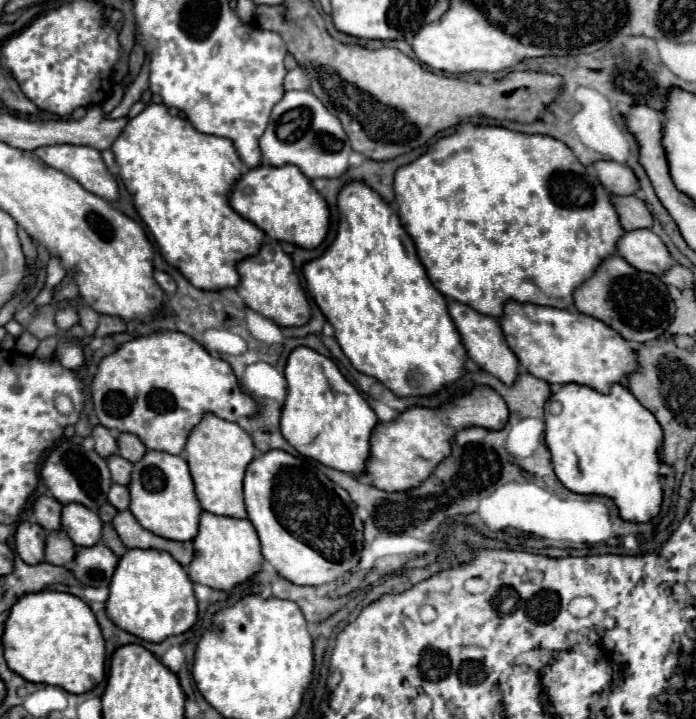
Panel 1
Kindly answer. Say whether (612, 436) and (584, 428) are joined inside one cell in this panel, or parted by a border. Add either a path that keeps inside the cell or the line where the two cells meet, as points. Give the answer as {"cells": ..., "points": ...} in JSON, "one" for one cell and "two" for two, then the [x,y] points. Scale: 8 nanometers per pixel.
{"cells":"one","points":[[585,429]]}

